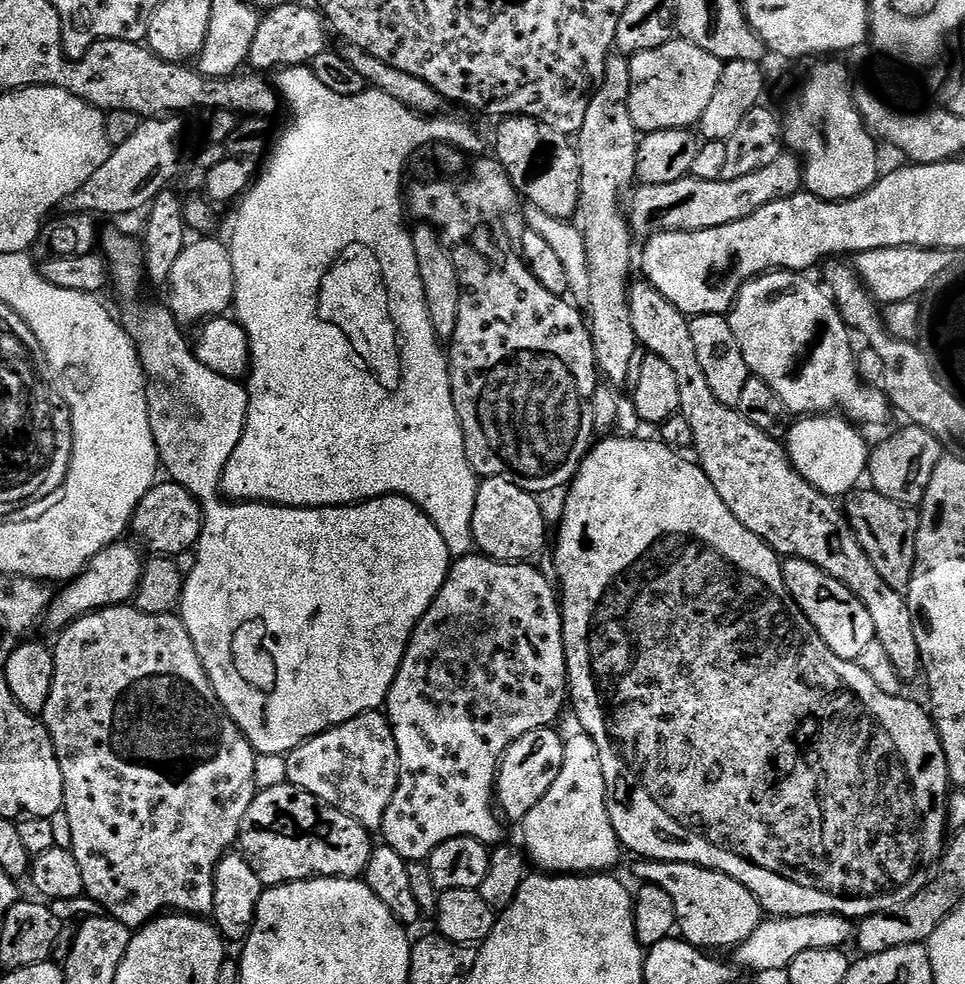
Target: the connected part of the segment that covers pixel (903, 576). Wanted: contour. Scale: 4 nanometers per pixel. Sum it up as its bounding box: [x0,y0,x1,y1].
[846,490,920,593]

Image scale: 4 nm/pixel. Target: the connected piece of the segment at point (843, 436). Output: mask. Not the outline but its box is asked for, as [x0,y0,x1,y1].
[786,414,870,498]

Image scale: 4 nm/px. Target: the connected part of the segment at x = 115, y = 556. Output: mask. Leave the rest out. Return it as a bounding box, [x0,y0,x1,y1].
[46,542,142,630]

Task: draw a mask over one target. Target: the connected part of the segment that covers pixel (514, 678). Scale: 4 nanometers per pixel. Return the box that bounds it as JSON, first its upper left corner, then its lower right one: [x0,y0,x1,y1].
[379,554,569,861]

